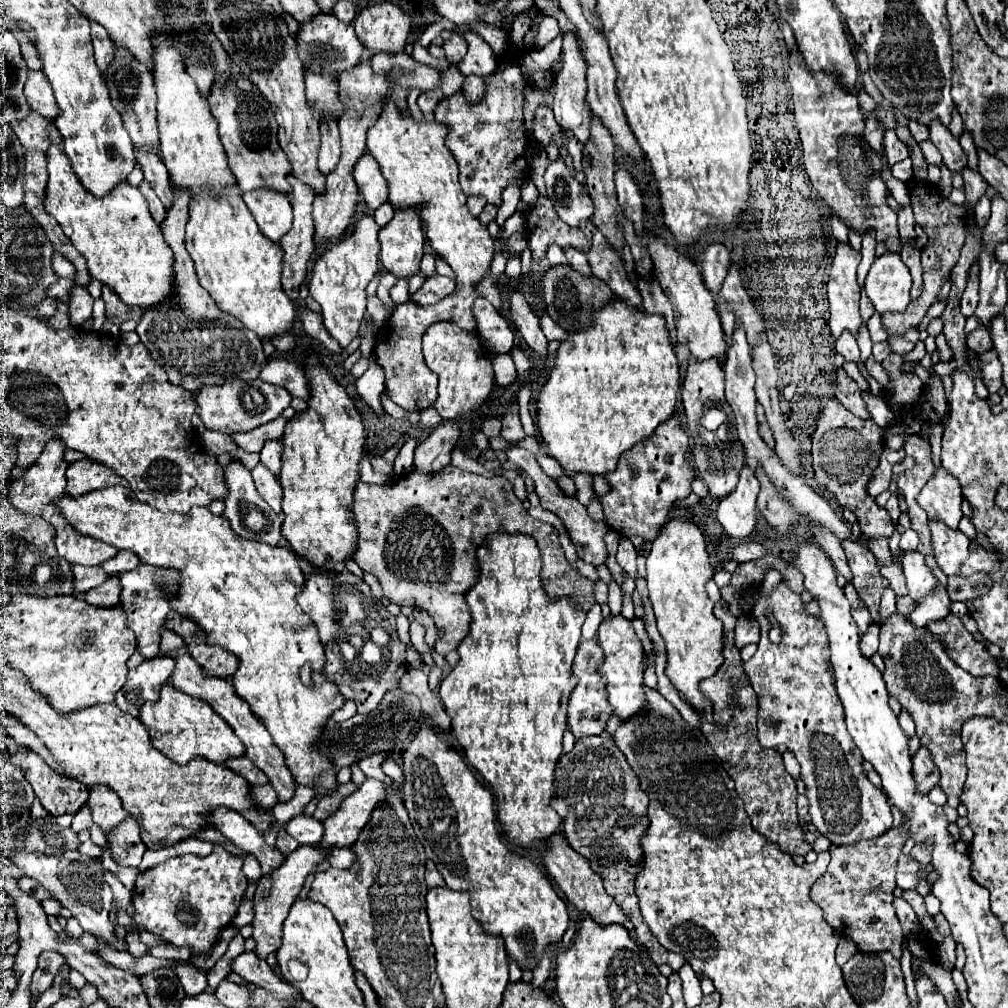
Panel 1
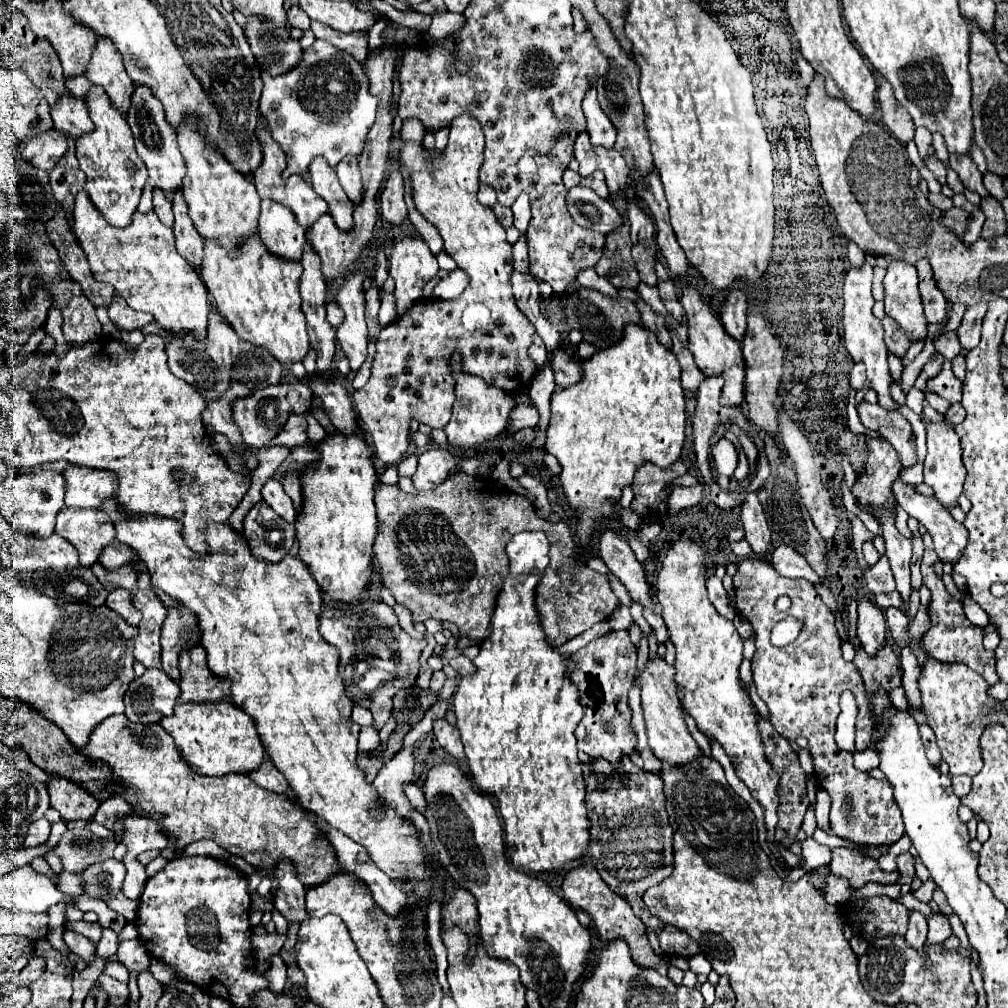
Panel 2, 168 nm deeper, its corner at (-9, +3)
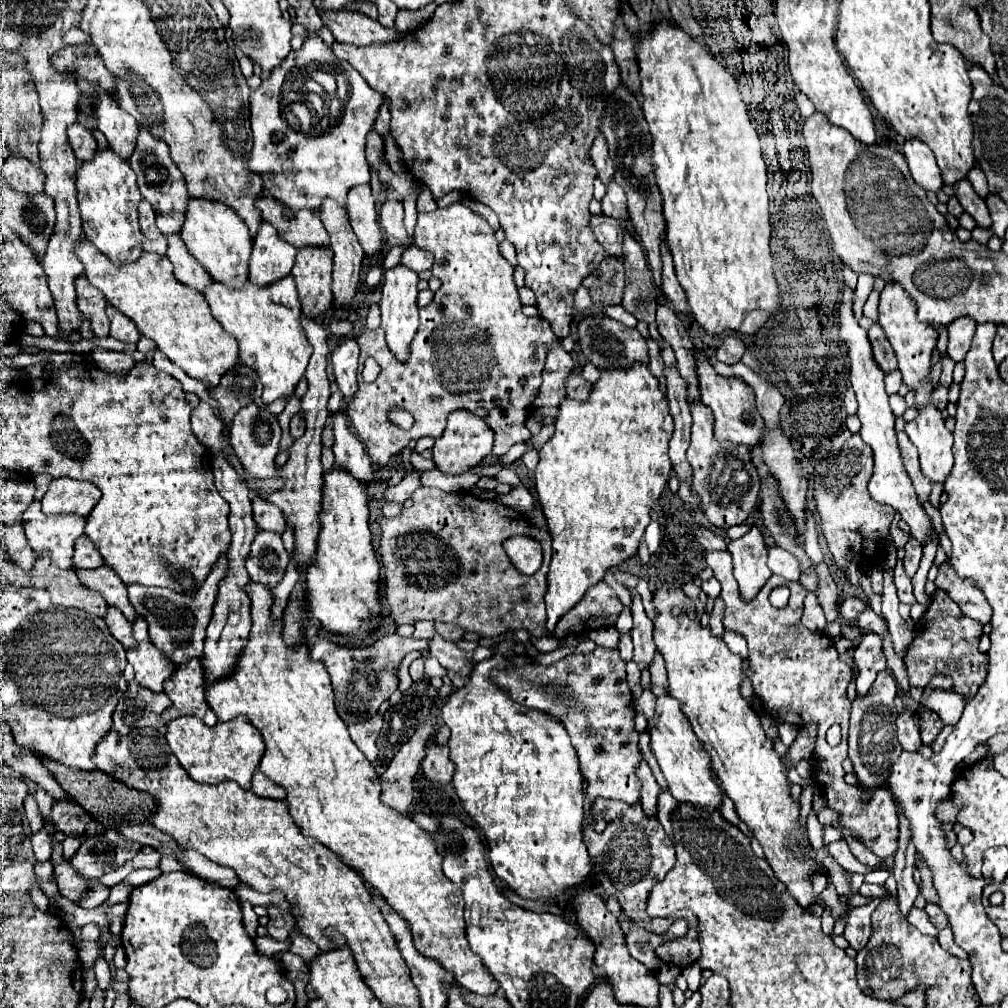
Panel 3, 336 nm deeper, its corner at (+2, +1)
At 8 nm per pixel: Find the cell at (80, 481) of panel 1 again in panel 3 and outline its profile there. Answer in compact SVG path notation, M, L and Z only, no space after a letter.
M57 478L49 484L49 490L41 500L43 514L77 514L85 518L99 498L101 490L95 488L95 484L73 478Z

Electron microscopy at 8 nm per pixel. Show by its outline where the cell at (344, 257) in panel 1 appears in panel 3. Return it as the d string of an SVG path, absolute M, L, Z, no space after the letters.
M345 338L341 346L333 352L331 360L335 382L339 384L339 390L343 392L343 402L347 406L357 394L357 360L359 360L357 342L353 338Z

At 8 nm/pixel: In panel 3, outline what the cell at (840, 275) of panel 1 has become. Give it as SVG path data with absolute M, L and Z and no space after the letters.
M845 288L843 292L843 304L839 310L839 330L841 330L841 338L845 340L847 348L849 348L849 364L851 364L851 384L859 402L859 420L861 420L861 438L863 442L867 442L873 448L873 456L875 456L875 470L873 476L869 480L869 494L873 500L881 502L881 504L889 504L893 506L897 512L901 512L903 520L909 524L911 528L911 536L917 538L921 544L929 544L931 540L931 518L927 516L925 508L917 502L917 494L913 490L913 484L905 472L903 466L903 458L901 458L901 450L897 444L897 436L895 436L895 416L889 408L889 396L885 392L885 384L883 378L885 374L881 374L881 368L877 368L877 364L873 364L873 352L871 352L871 344L867 338L867 330L863 330L857 320L853 318L853 310L851 310L851 300L853 300L853 292L849 288Z

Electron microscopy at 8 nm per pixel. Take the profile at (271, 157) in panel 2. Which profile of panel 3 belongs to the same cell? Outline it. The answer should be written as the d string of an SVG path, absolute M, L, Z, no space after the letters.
M259 198L257 208L263 214L263 220L269 222L281 240L293 244L295 248L303 246L319 246L329 248L329 234L315 212L289 212L289 208L281 208L277 200Z

